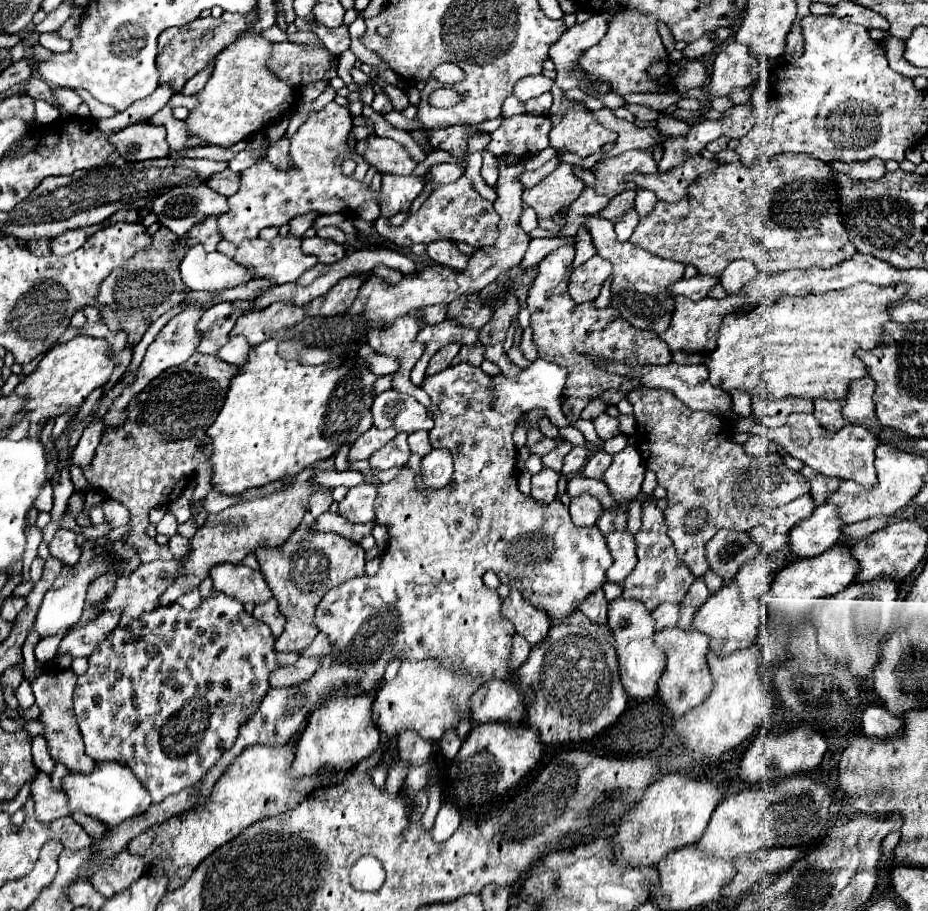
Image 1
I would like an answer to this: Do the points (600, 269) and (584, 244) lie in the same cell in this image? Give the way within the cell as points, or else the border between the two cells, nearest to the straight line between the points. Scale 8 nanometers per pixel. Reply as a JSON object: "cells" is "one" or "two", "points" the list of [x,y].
{"cells":"two","points":[[572,272],[576,270],[576,268],[579,268],[582,264],[584,264],[584,262],[587,262],[590,258],[592,258],[592,256],[597,255]]}

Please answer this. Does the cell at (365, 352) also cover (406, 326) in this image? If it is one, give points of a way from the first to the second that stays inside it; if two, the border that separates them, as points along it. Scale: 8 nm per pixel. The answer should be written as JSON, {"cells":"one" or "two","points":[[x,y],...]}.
{"cells":"two","points":[[365,340],[370,348],[372,348],[372,351],[380,355],[395,357],[400,362],[400,368],[394,374]]}

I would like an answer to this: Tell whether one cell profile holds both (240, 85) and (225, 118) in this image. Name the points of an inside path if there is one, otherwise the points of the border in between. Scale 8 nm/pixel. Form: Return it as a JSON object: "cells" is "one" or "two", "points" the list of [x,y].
{"cells":"one","points":[[235,108]]}

